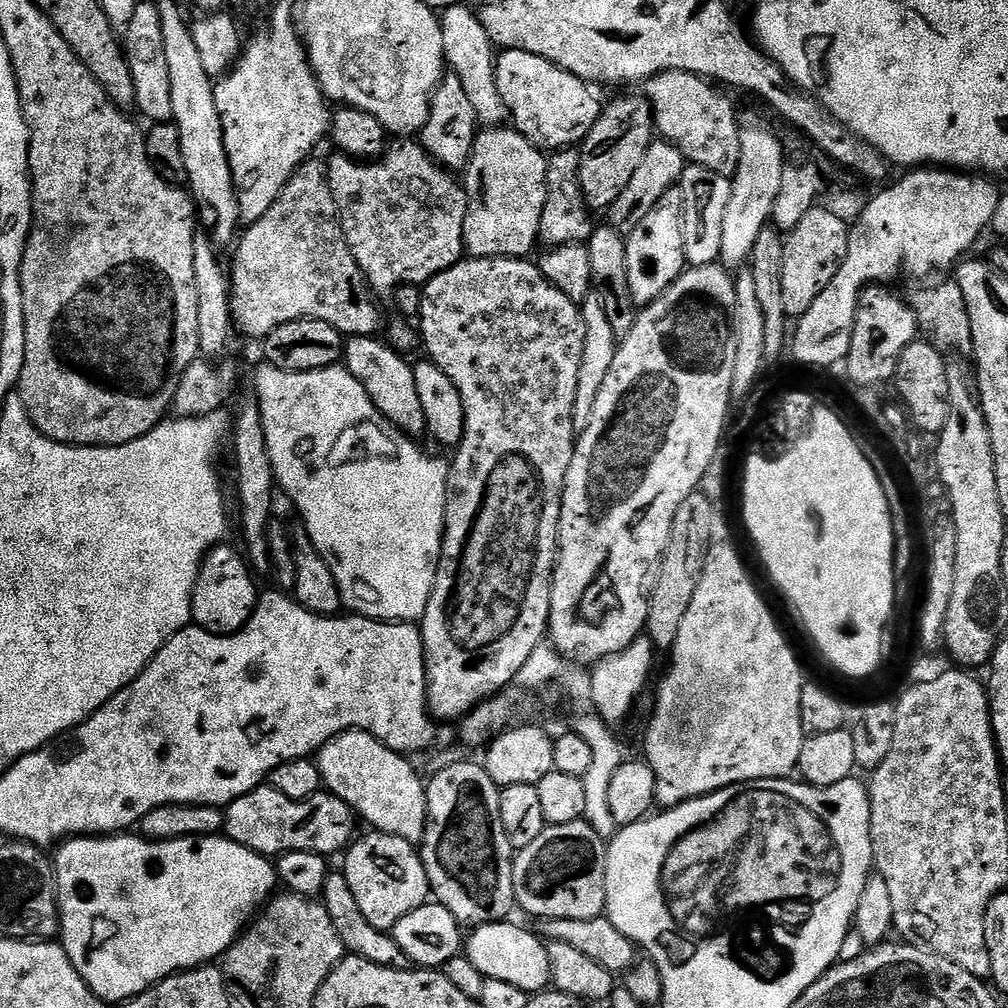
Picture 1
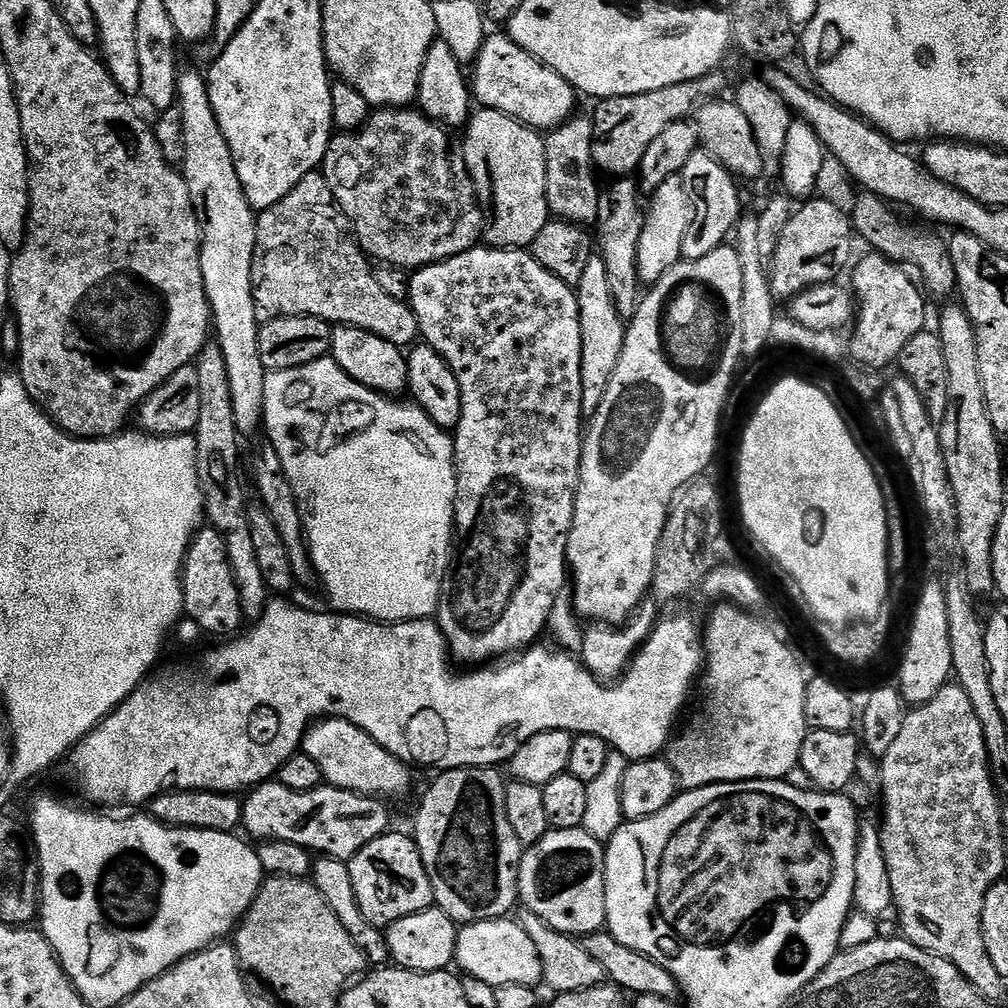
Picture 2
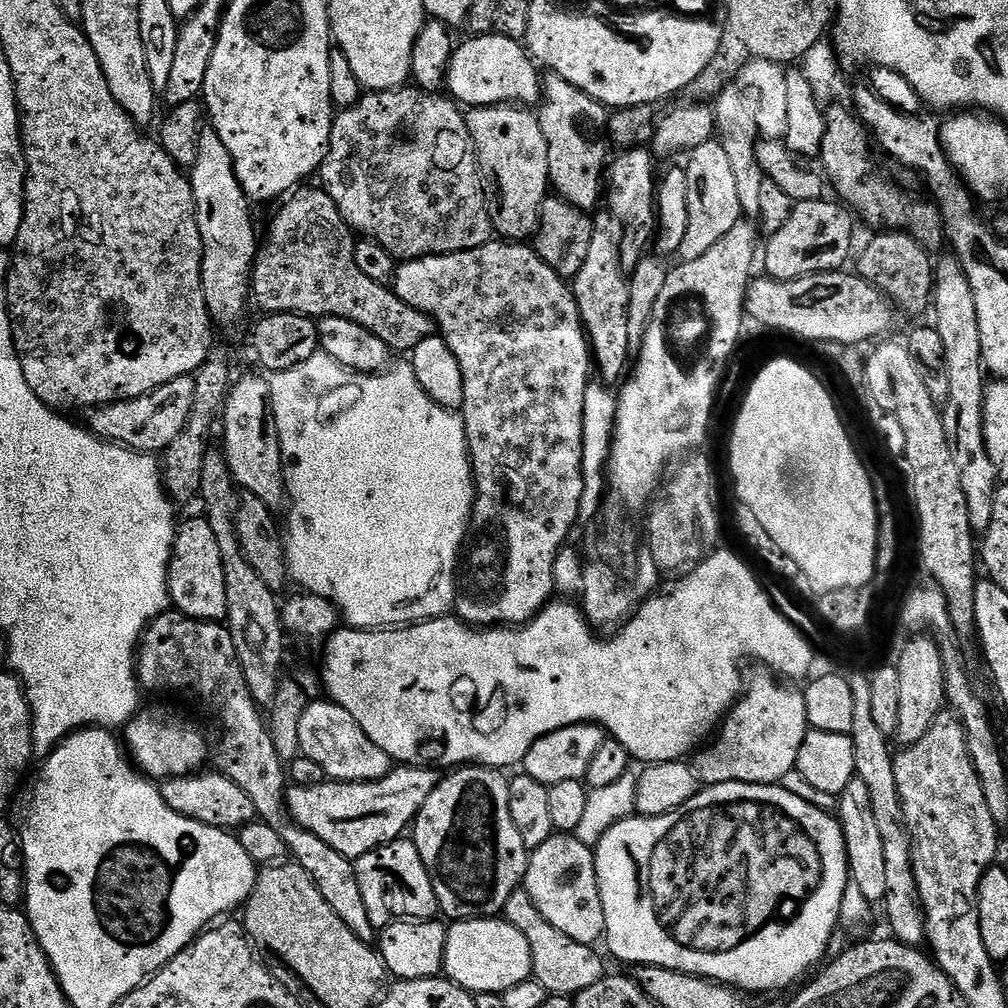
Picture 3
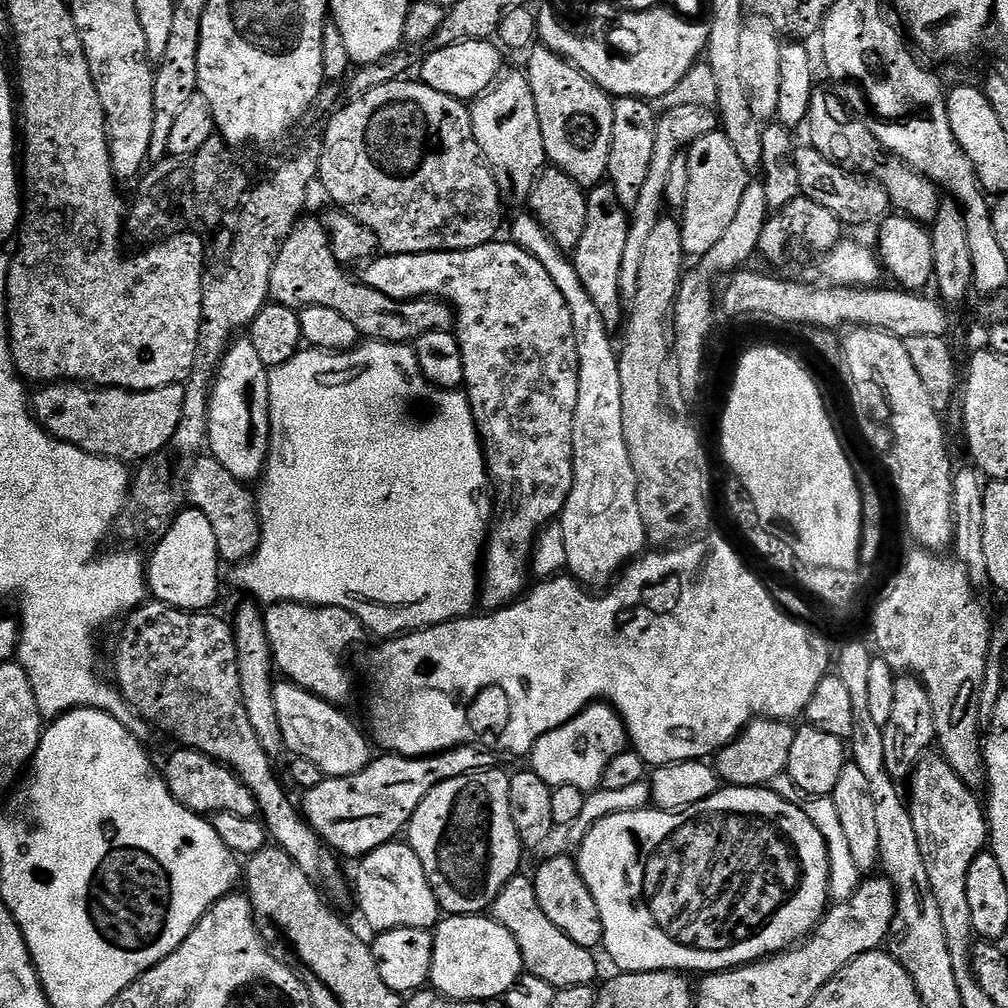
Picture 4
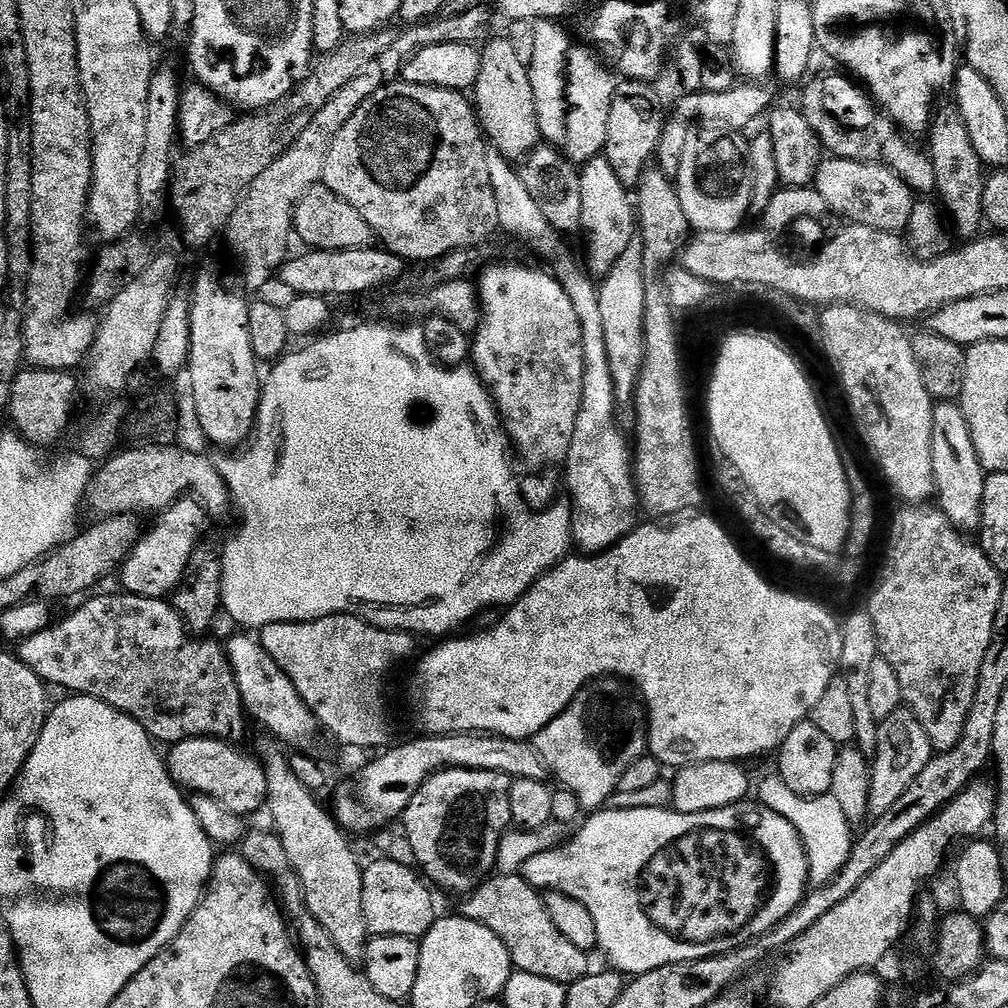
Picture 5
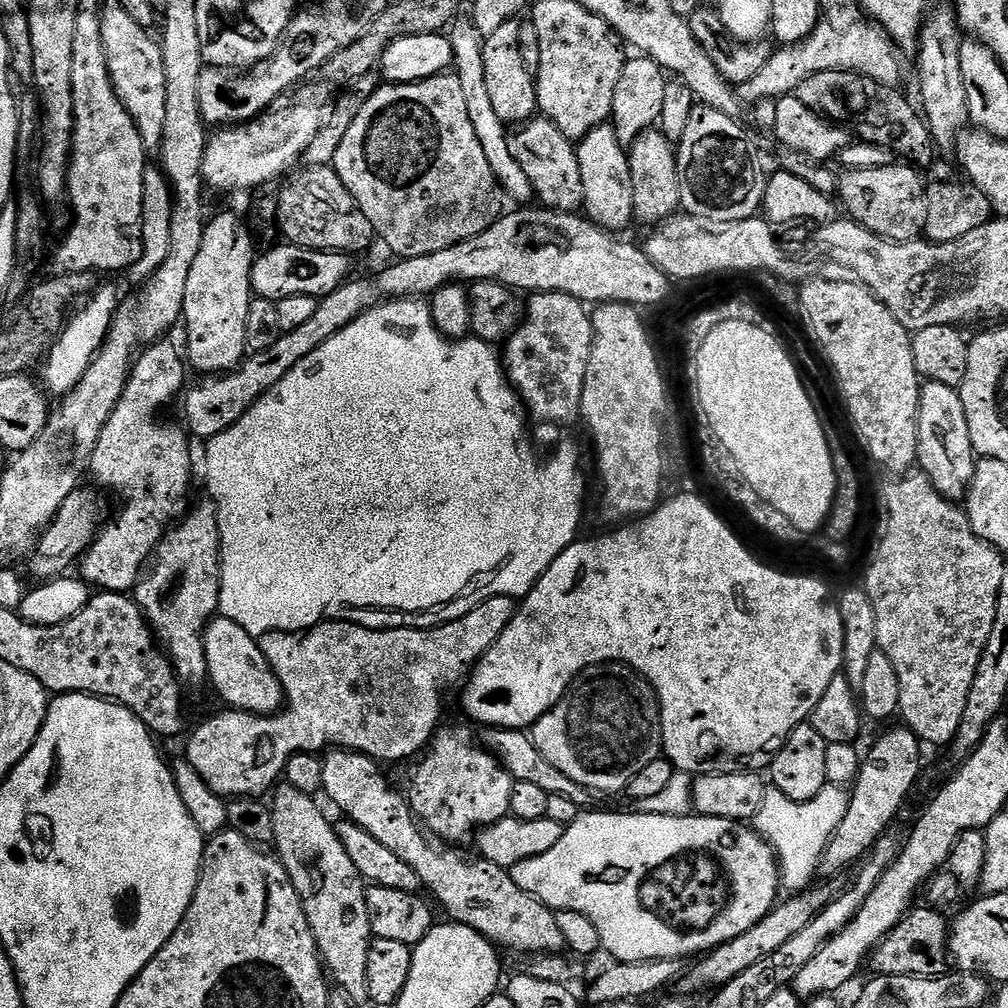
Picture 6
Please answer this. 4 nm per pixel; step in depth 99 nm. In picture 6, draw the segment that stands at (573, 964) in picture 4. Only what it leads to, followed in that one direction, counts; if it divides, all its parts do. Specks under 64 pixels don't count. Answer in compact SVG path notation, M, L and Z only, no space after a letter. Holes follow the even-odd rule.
M343 750L329 751L323 757L323 761L323 795L328 795L344 811L343 815L362 830L366 830L366 834L370 834L370 838L378 838L378 842L382 842L382 846L386 846L386 850L398 854L398 858L402 858L402 862L406 862L406 866L410 866L410 870L414 870L414 874L418 874L421 885L426 889L426 892L428 888L429 894L427 893L427 895L433 901L436 899L444 907L444 912L448 915L445 917L449 921L470 926L501 949L509 948L512 952L560 954L565 951L562 929L558 927L556 912L544 905L537 896L526 894L526 890L522 890L522 886L518 886L518 882L514 882L509 869L494 866L489 860L483 858L463 860L456 853L459 851L455 847L429 835L412 812L412 807L409 806L405 793L403 791L395 792L388 785L387 778L380 773L381 765L377 761L364 755L363 752Z

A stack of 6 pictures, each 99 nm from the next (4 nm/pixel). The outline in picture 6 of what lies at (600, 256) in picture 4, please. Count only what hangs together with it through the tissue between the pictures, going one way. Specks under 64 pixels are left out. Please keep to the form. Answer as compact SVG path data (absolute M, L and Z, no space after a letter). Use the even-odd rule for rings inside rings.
M611 123L600 124L576 144L578 166L582 170L583 211L589 220L613 234L620 234L634 220L634 181L630 178L630 162L626 146L618 142Z

